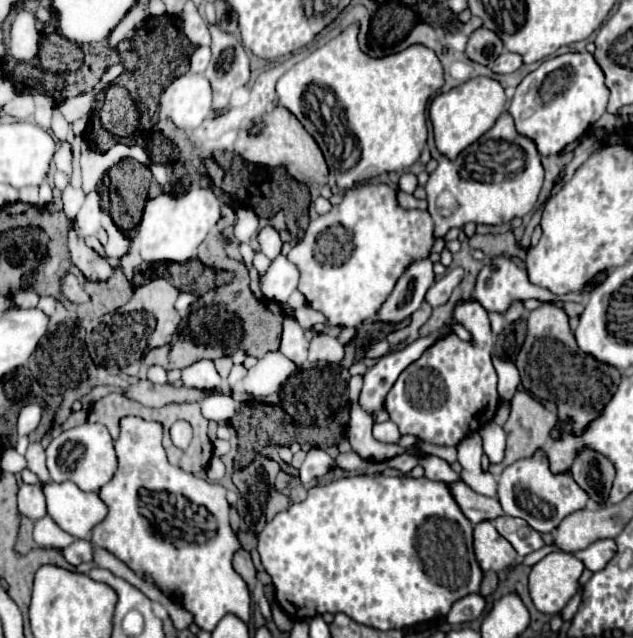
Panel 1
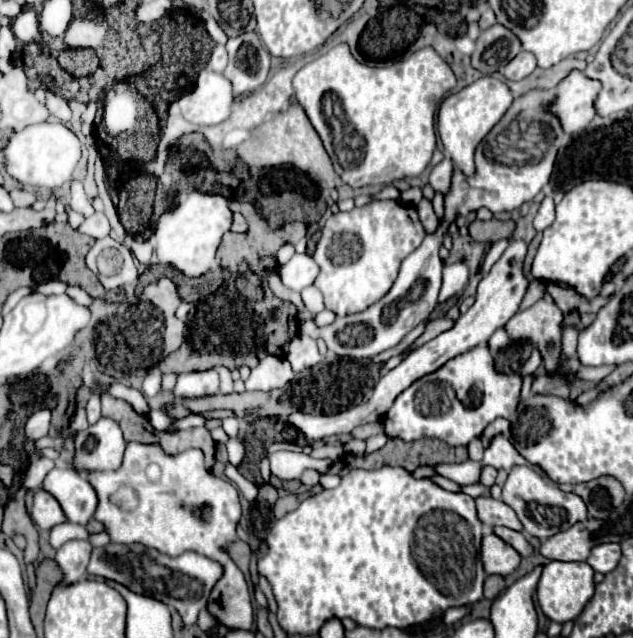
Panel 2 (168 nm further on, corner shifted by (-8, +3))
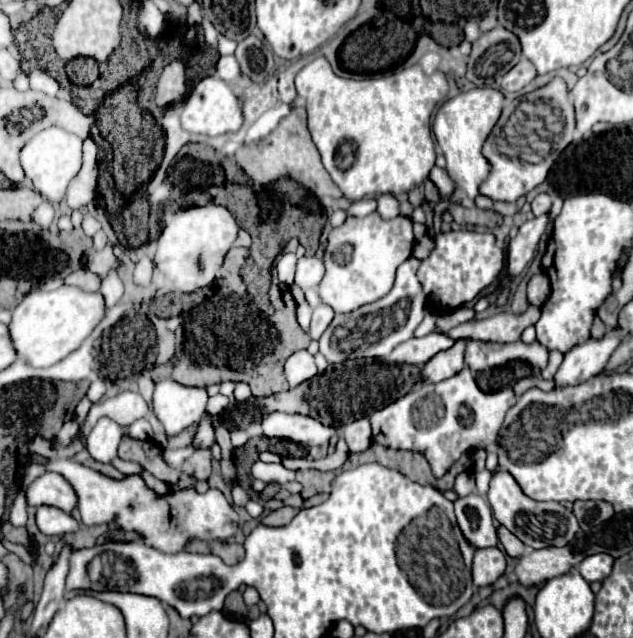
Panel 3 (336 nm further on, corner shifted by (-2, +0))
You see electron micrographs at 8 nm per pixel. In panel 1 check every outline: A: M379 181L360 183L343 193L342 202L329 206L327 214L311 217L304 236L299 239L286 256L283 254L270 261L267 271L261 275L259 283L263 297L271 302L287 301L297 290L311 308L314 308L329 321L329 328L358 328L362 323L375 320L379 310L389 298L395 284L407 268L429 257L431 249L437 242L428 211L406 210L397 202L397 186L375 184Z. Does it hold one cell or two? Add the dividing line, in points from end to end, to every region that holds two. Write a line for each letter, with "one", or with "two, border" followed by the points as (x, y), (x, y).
A: two, border (286, 257), (299, 273), (296, 289)

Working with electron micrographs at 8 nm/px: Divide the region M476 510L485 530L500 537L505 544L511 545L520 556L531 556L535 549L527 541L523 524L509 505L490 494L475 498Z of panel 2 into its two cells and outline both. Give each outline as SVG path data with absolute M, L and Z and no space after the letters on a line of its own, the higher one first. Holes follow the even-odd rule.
M490 494L475 498L476 510L485 530L495 526L513 529L514 532L524 532L523 524L517 514L509 505L498 499L493 499Z
M495 526L490 529L497 537L500 537L505 544L511 545L520 556L531 556L535 549L527 541L527 535L524 532L514 532L502 526Z

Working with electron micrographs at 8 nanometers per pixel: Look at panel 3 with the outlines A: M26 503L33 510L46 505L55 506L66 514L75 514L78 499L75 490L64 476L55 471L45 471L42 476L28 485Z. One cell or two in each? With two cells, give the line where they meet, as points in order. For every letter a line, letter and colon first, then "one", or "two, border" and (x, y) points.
A: one

